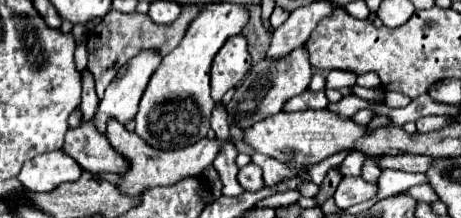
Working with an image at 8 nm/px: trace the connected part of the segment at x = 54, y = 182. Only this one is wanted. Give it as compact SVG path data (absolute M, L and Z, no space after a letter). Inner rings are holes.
M50 151L42 153L22 167L18 181L34 193L48 193L54 191L60 183L78 181L82 169L74 159L70 159L64 151Z

